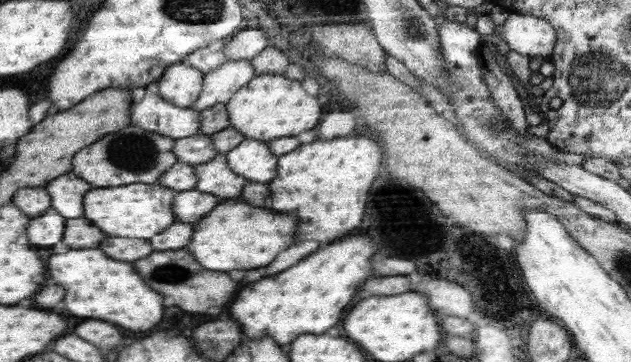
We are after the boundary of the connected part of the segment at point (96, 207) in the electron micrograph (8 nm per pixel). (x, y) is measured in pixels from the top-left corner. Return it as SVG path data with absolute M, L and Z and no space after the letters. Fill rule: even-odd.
M143 182L116 186L116 188L94 188L90 190L90 198L86 198L86 218L90 222L98 222L102 230L110 236L122 238L144 238L150 240L152 236L160 234L168 226L172 226L177 216L174 212L174 200L177 192L160 183L147 185Z

